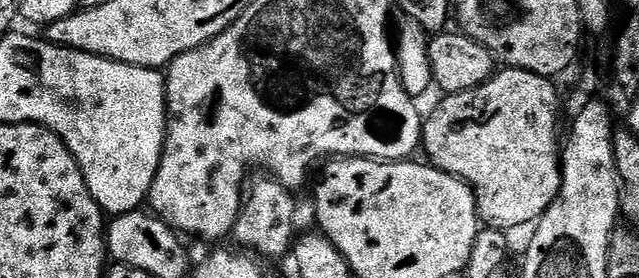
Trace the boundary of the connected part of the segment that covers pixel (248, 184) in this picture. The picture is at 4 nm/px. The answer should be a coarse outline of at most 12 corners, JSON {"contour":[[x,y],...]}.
{"contour":[[250,174],[233,239],[270,260],[291,251],[295,195]]}

